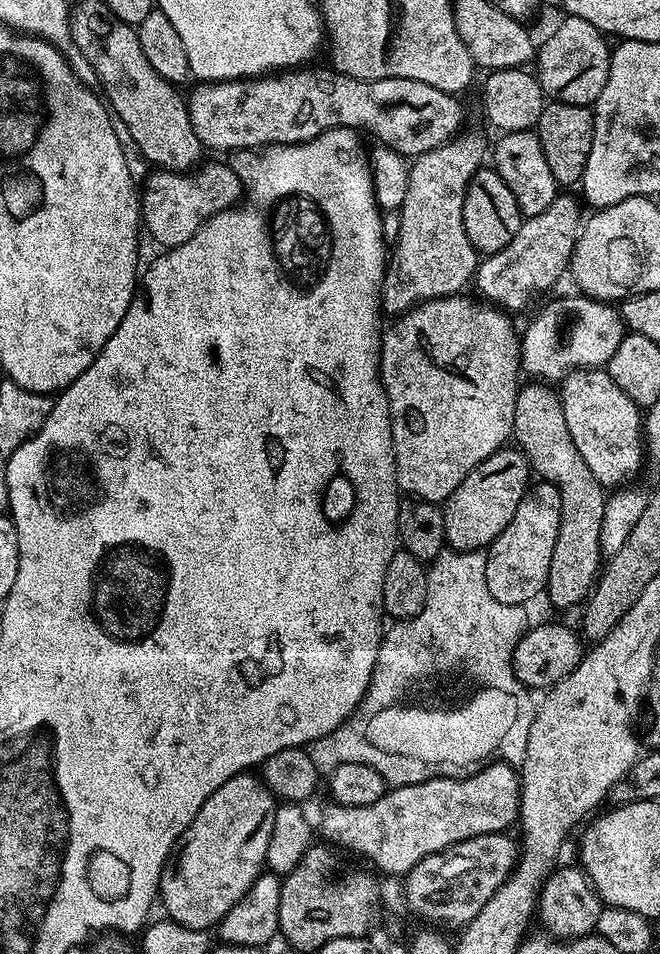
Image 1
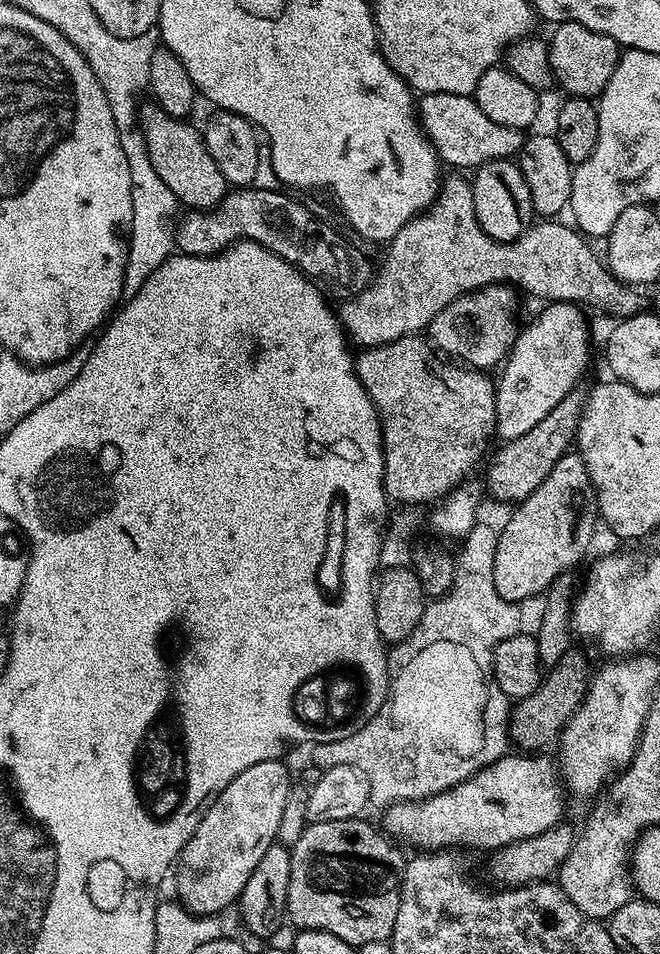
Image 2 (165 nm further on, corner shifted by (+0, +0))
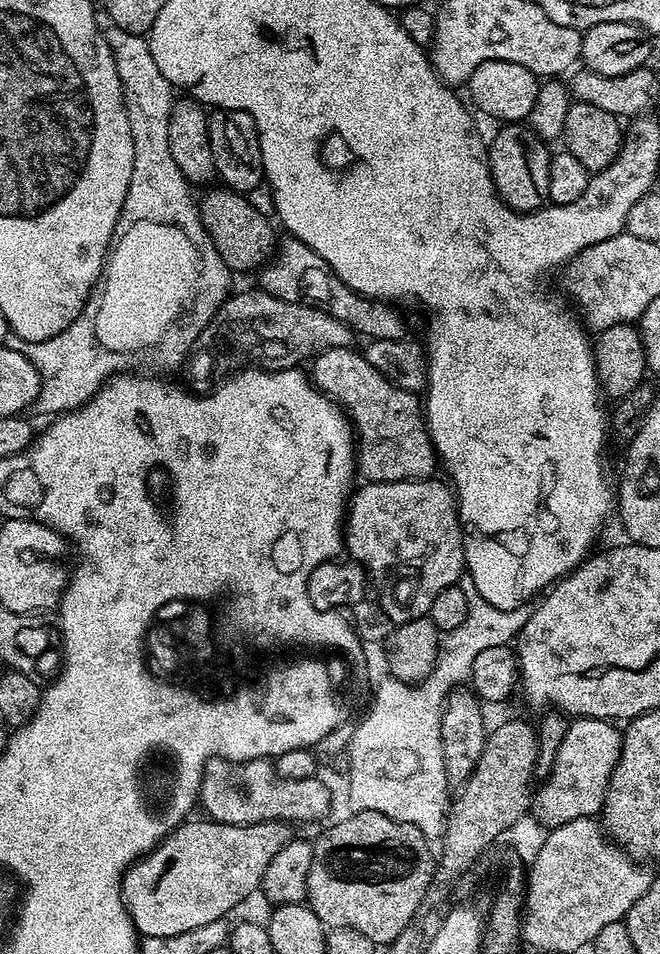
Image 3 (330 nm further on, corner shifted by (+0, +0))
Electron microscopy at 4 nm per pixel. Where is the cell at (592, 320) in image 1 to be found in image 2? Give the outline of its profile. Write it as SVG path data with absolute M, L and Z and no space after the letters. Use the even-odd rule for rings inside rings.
M551 301L544 306L544 310L526 329L521 329L517 335L506 363L504 372L497 381L496 390L496 431L497 437L510 442L514 438L532 430L546 414L556 406L568 393L575 391L580 378L583 376L590 360L590 336L588 326L575 303L571 301Z

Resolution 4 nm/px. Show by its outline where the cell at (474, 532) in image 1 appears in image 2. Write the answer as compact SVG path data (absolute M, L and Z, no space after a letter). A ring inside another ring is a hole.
M580 392L568 393L532 430L503 445L505 448L493 458L488 468L487 495L489 492L496 500L519 502L542 486L546 474L550 474L550 470L554 470L554 466L569 451L568 443L571 445L575 441L576 432L580 429L586 403L585 393Z

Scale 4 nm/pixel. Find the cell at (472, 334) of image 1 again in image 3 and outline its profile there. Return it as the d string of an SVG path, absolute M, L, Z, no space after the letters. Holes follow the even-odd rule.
M331 348L320 353L310 364L310 379L324 395L335 400L344 409L355 435L358 437L358 472L368 482L398 482L399 480L426 480L438 468L438 457L432 439L424 426L422 400L415 392L402 390L387 380L370 362L363 351L351 348Z

